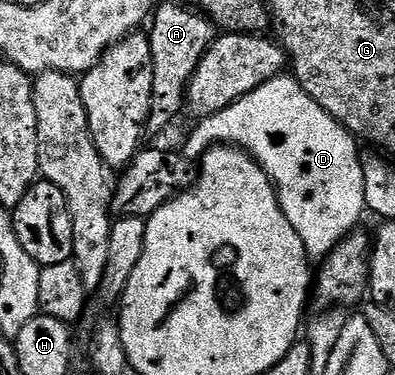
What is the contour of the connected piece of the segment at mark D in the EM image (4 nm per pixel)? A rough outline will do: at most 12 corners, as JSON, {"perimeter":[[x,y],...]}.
{"perimeter":[[293,76],[194,123],[246,150],[312,259],[367,210],[360,143]]}

